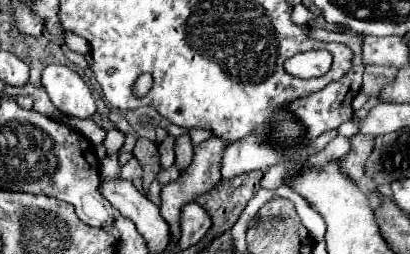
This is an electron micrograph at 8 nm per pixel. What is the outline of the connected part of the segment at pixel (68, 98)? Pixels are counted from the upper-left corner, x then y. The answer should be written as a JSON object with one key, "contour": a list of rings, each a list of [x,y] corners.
{"contour":[[[47,65],[43,69],[43,89],[53,105],[73,117],[91,117],[95,113],[95,99],[77,71],[67,65]]]}

